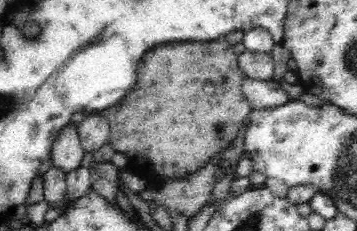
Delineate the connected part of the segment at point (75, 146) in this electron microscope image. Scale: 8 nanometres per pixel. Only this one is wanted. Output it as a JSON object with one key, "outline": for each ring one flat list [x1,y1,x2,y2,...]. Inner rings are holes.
{"outline":[[70,124,54,142,50,155,52,166,69,173,80,167,84,152,78,127]]}

